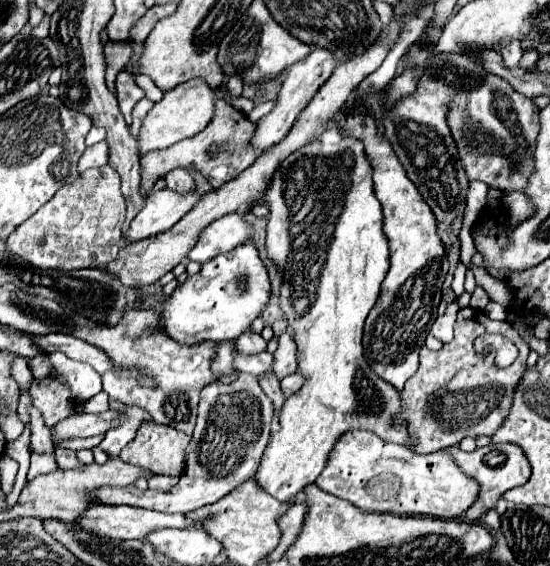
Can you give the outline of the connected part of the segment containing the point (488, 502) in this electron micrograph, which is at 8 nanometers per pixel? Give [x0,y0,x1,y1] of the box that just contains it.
[444,443,530,521]

